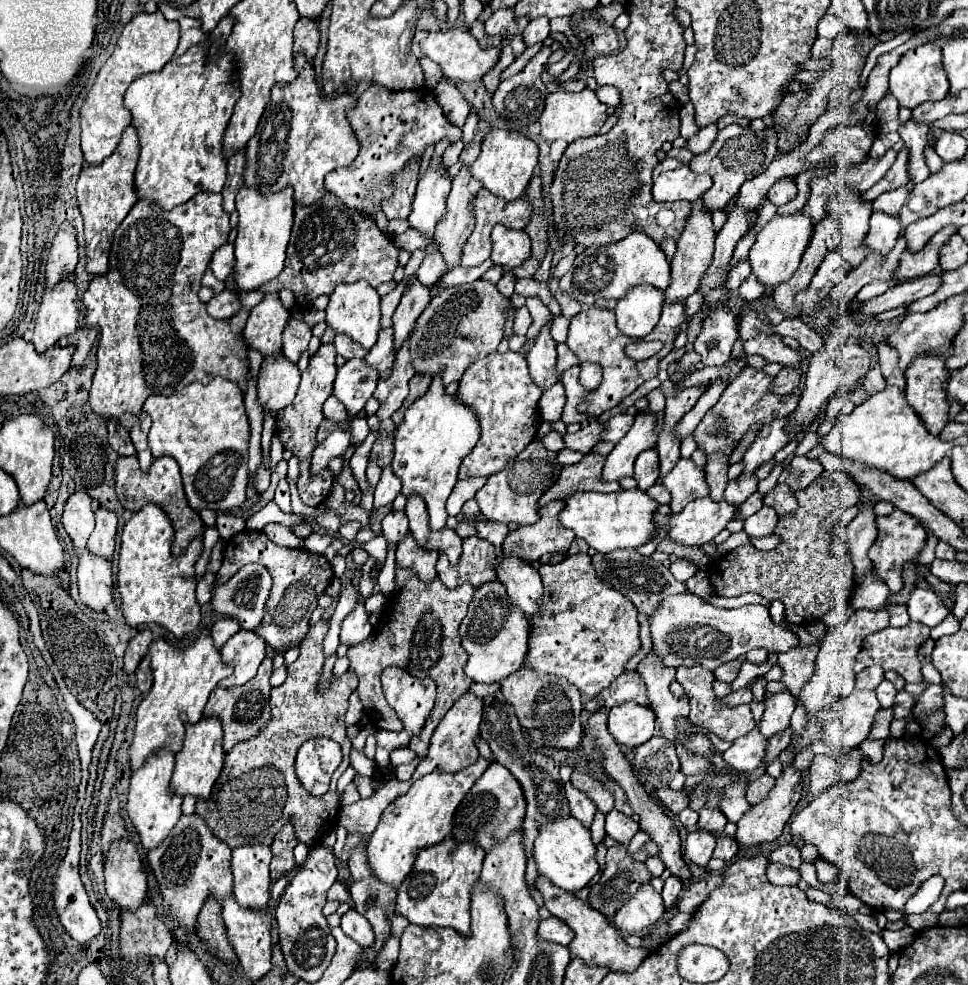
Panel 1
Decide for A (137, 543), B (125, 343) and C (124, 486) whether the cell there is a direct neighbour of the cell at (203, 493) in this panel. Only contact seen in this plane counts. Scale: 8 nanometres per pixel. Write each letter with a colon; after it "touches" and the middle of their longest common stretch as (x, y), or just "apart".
A: apart
B: touches (192, 382)
C: touches (181, 479)

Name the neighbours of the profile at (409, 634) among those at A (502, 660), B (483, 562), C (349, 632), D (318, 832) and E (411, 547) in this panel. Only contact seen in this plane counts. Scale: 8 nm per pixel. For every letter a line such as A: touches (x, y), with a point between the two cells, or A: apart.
A: touches (461, 639)
B: touches (455, 586)
C: touches (363, 639)
D: touches (355, 675)
E: touches (416, 573)

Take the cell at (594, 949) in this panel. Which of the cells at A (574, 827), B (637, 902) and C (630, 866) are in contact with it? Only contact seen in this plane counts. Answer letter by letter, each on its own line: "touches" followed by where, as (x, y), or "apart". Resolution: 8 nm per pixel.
A: touches (554, 884)
B: touches (615, 927)
C: touches (598, 910)

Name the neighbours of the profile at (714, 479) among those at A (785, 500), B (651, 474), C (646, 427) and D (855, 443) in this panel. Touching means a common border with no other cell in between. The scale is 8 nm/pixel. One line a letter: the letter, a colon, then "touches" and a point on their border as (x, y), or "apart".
A: apart
B: apart
C: apart
D: apart

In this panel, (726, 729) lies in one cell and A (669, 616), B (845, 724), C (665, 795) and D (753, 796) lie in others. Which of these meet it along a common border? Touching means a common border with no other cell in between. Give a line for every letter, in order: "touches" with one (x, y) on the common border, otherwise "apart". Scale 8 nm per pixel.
A: touches (696, 665)
B: apart
C: apart
D: apart

